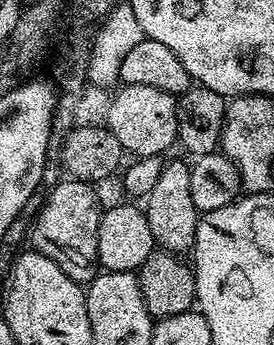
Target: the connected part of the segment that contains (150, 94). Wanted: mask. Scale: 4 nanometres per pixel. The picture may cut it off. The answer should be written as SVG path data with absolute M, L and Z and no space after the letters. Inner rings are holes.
M124 85L121 91L111 96L109 115L106 126L114 137L118 137L121 148L132 157L145 159L151 155L163 156L178 140L178 113L176 112L177 96L150 85Z

